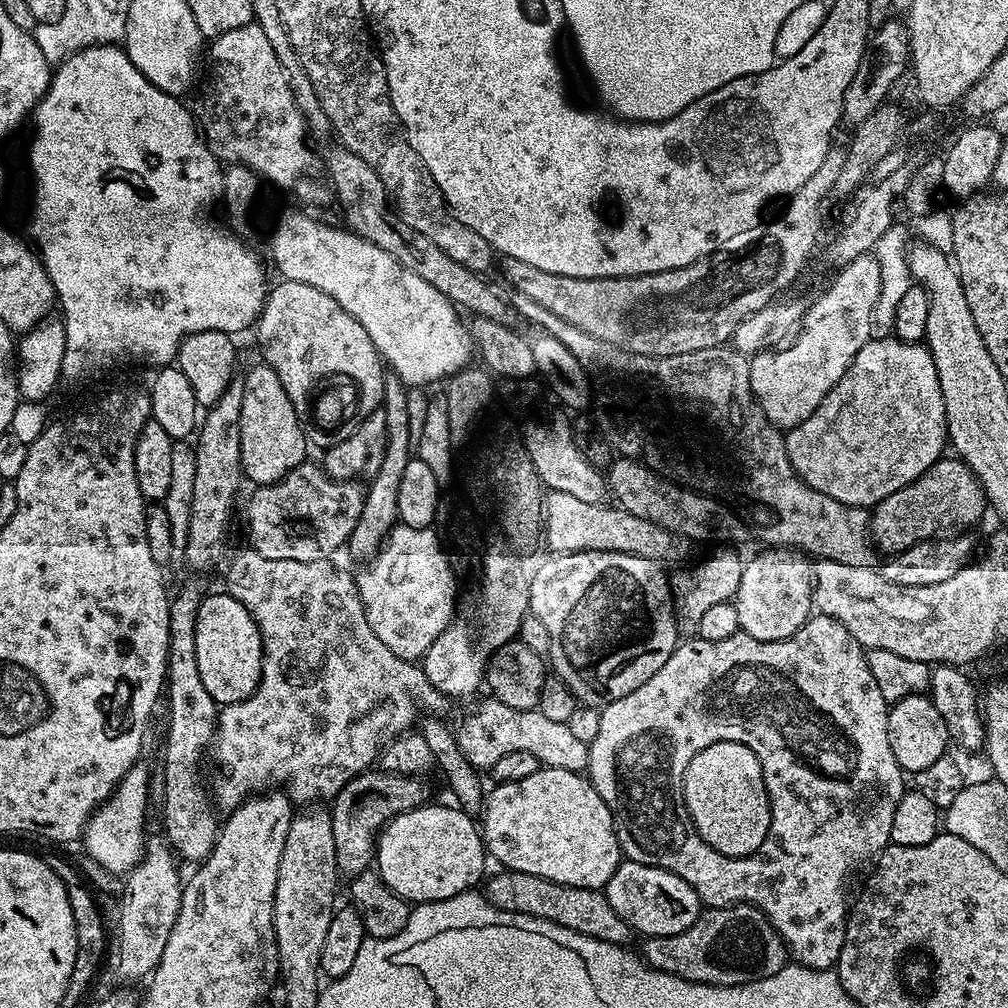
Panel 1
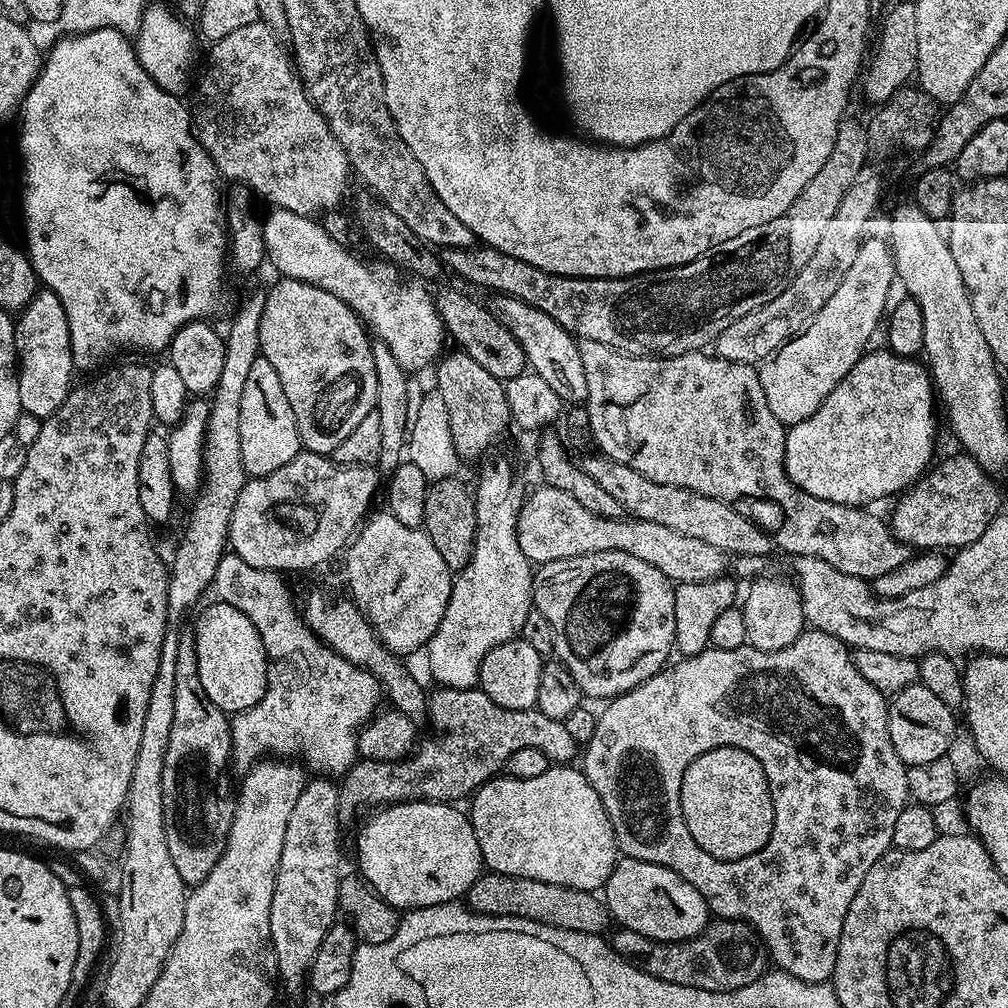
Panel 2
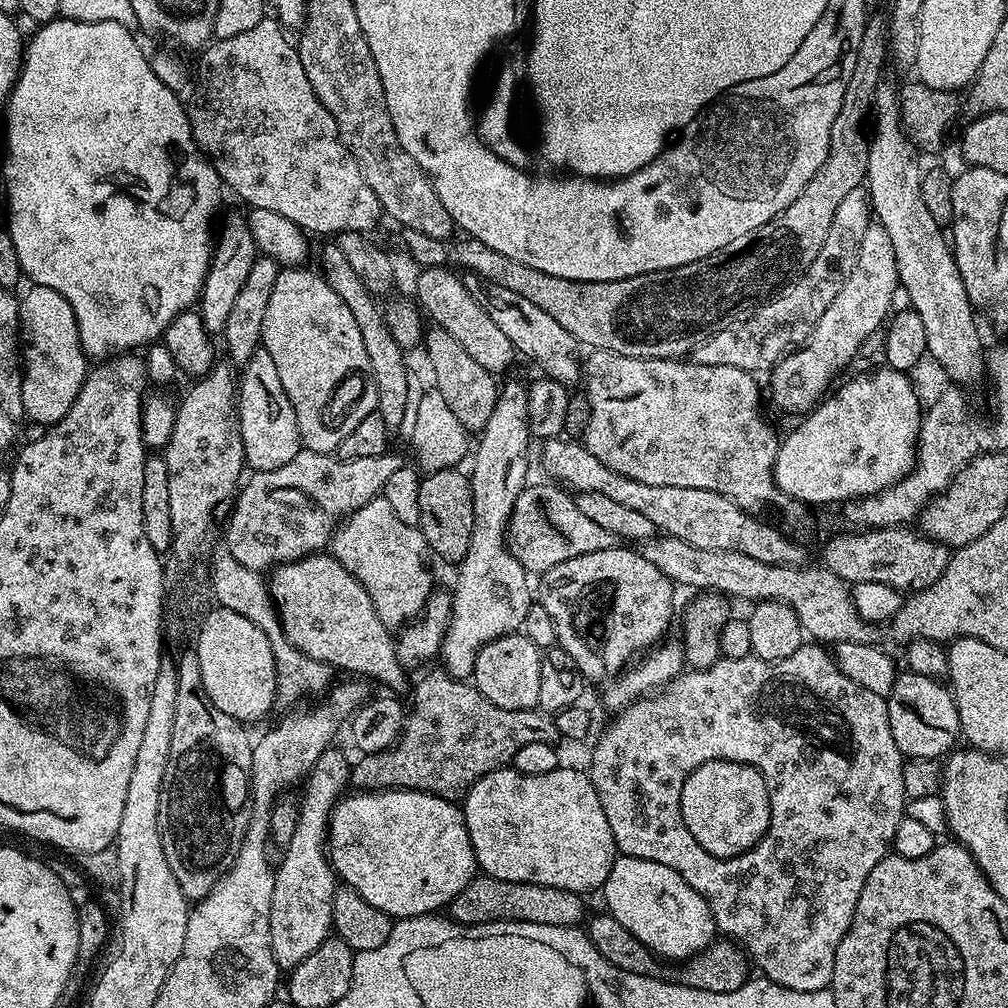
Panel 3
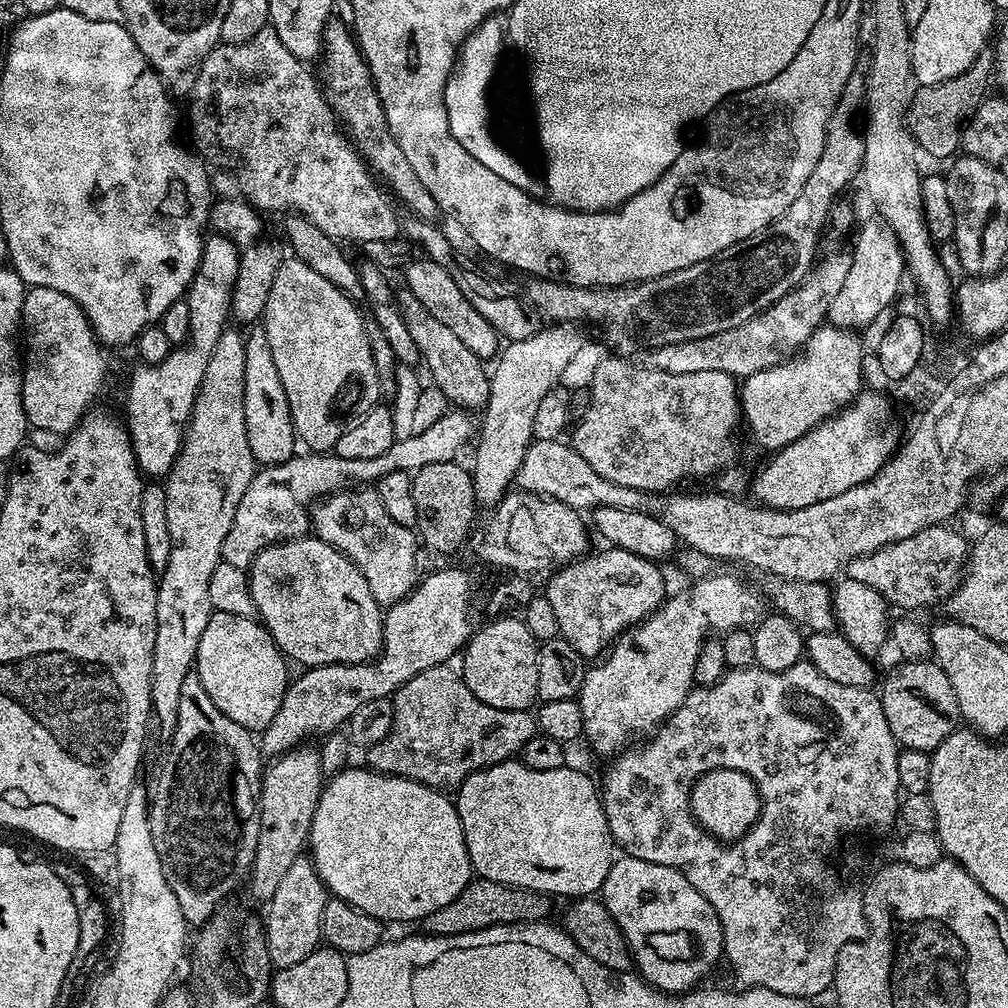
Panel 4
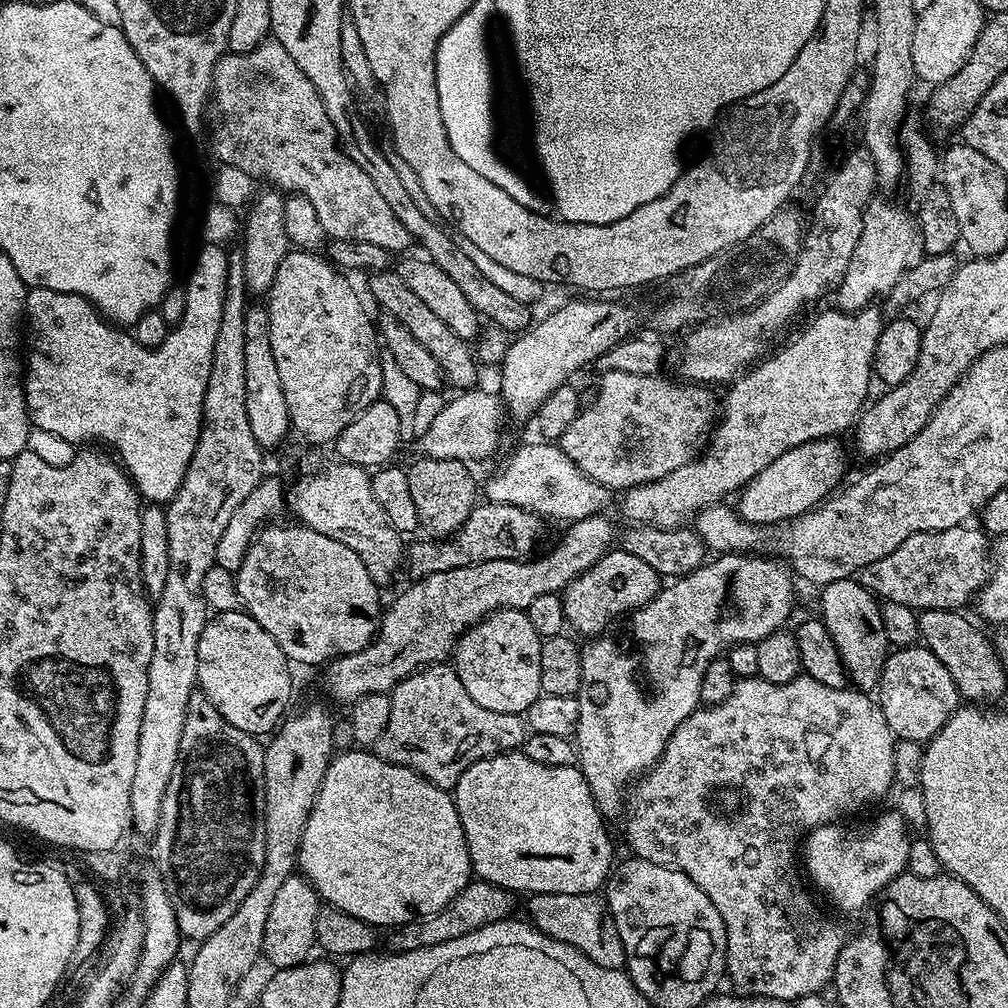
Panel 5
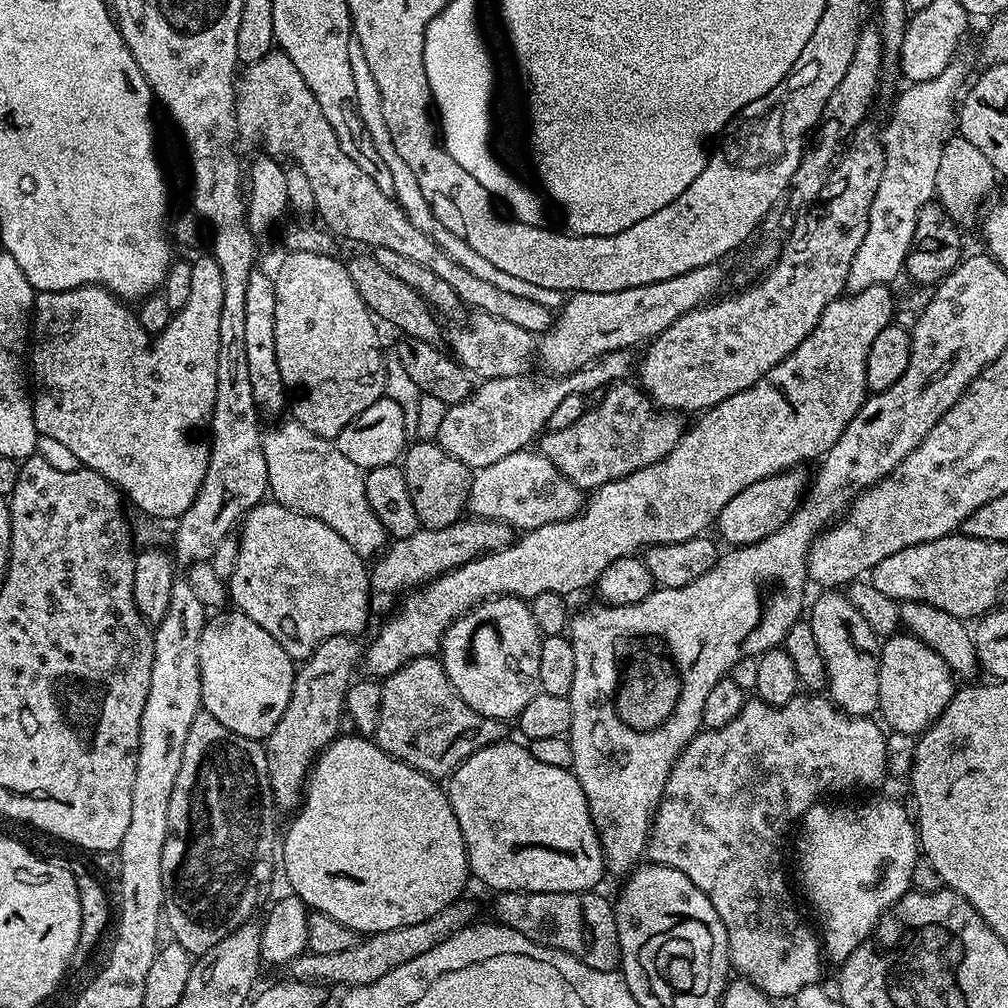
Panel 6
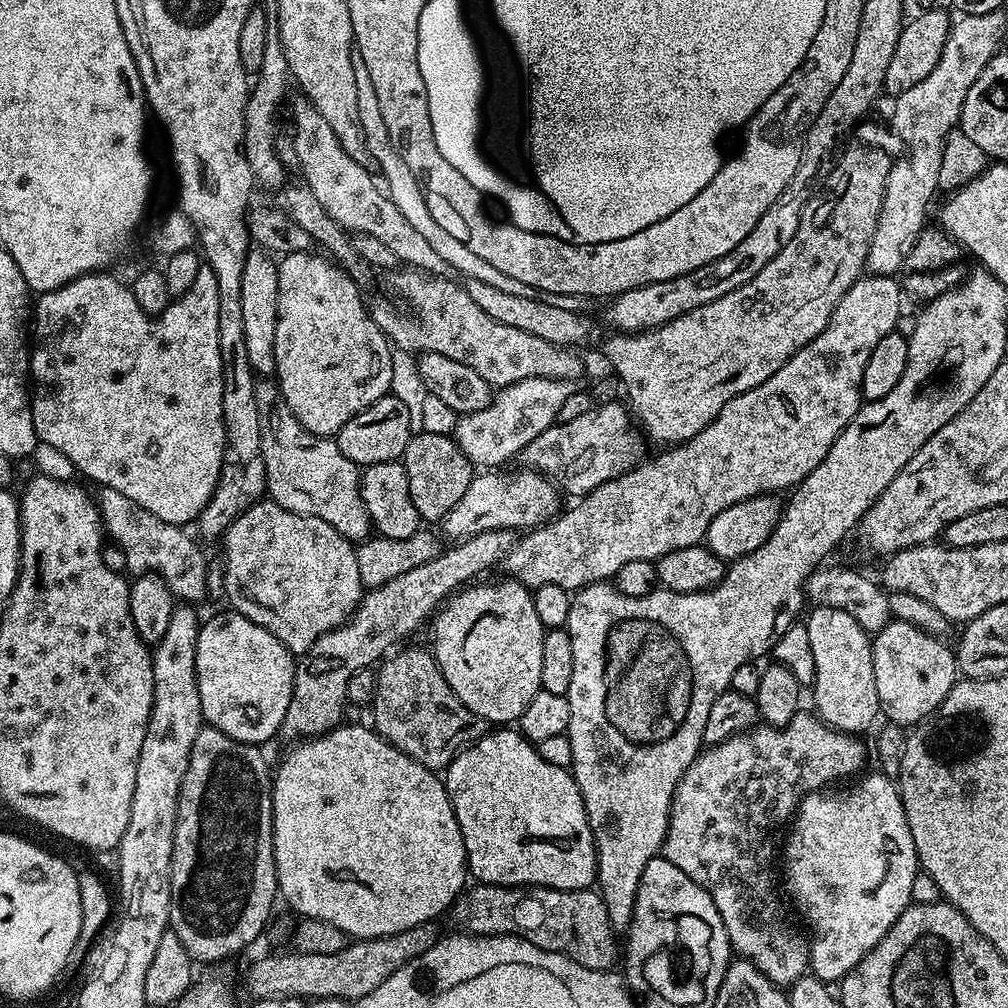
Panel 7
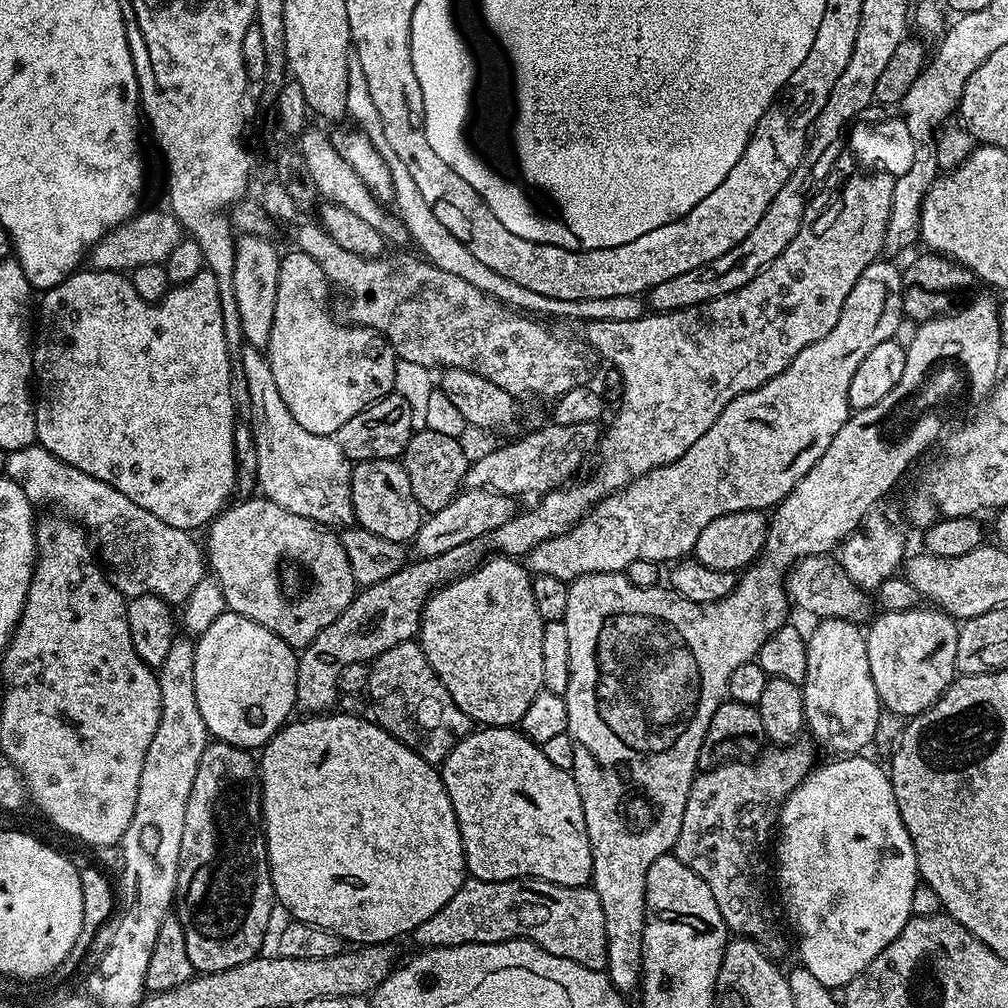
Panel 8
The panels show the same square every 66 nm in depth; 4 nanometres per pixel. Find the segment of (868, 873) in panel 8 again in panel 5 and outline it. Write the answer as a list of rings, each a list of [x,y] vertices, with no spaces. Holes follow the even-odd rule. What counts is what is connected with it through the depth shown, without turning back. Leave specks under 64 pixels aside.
[[[884,812],[877,820],[857,828],[847,828],[846,825],[837,822],[812,829],[802,844],[802,860],[808,863],[813,882],[842,911],[860,912],[883,893],[891,880],[904,875],[908,866],[910,835],[903,818],[896,812]]]

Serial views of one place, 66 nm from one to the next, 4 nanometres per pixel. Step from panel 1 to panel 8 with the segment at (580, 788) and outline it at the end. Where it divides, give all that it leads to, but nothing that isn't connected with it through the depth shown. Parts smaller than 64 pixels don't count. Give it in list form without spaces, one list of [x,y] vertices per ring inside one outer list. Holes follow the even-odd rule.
[[[491,726],[481,727],[479,730],[473,730],[468,733],[466,738],[462,738],[454,746],[454,750],[450,750],[450,754],[444,759],[442,767],[439,769],[440,777],[444,780],[446,786],[446,794],[450,798],[450,802],[454,806],[454,814],[458,818],[458,830],[462,838],[462,846],[464,847],[464,867],[467,875],[474,880],[485,880],[486,882],[502,882],[503,880],[545,880],[551,884],[561,884],[562,886],[570,886],[571,888],[585,887],[592,878],[592,851],[590,850],[590,838],[586,834],[586,818],[582,814],[582,798],[578,794],[578,786],[574,782],[571,772],[566,770],[558,770],[558,766],[554,766],[554,762],[550,762],[550,758],[546,758],[543,747],[535,744],[533,740],[527,740],[524,733],[517,730],[515,727],[509,726],[507,728],[493,728]]]

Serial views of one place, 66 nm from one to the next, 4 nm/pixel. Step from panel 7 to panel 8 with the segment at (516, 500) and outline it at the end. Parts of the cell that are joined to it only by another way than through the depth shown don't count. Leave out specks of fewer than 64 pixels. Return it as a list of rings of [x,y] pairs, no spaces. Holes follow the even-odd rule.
[[[470,488],[461,491],[459,496],[442,510],[425,515],[420,521],[420,529],[414,541],[415,555],[420,558],[434,558],[438,554],[446,554],[446,550],[454,546],[462,546],[462,542],[484,536],[490,530],[498,530],[506,521],[517,515],[513,497],[503,496],[488,488]]]

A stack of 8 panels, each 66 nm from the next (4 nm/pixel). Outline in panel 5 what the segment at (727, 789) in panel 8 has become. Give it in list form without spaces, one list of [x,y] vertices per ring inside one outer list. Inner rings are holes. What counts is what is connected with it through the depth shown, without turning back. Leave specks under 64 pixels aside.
[[[801,674],[795,676],[790,682],[785,684],[775,684],[774,682],[766,682],[760,679],[759,676],[746,676],[737,679],[736,684],[732,687],[732,693],[725,698],[720,704],[713,704],[711,706],[700,706],[697,707],[695,712],[691,712],[690,715],[682,721],[681,724],[674,730],[674,734],[670,734],[670,738],[666,742],[664,747],[664,752],[661,754],[659,760],[653,768],[645,775],[643,778],[637,779],[635,781],[634,787],[636,789],[631,789],[630,799],[626,804],[626,816],[628,812],[628,829],[625,830],[624,836],[628,839],[628,848],[633,857],[638,860],[645,860],[646,862],[654,862],[658,866],[666,866],[667,868],[673,868],[678,870],[682,874],[686,874],[690,878],[690,882],[694,882],[694,886],[698,886],[698,890],[702,890],[702,894],[706,894],[706,898],[710,898],[710,902],[714,902],[714,910],[718,910],[718,914],[722,914],[722,922],[724,923],[724,929],[726,930],[726,954],[724,955],[724,966],[726,969],[726,980],[733,984],[735,991],[741,996],[764,996],[765,998],[774,998],[775,1000],[786,1000],[789,1002],[795,1002],[802,999],[804,996],[814,996],[819,994],[827,983],[834,980],[836,974],[836,963],[838,962],[838,954],[844,951],[844,946],[846,943],[846,935],[831,920],[828,916],[823,916],[820,913],[820,908],[811,900],[810,897],[804,893],[804,884],[800,881],[800,872],[796,868],[792,868],[798,864],[798,841],[805,834],[812,831],[814,828],[820,828],[823,824],[834,824],[843,821],[844,816],[848,816],[851,812],[856,812],[859,808],[868,808],[871,804],[876,804],[884,795],[887,794],[891,788],[894,788],[894,746],[896,745],[897,737],[893,736],[890,726],[886,726],[886,718],[882,714],[879,703],[871,695],[865,692],[861,692],[852,686],[845,686],[843,688],[835,688],[834,686],[822,686],[822,682],[818,682],[814,678],[810,678],[806,674]],[[715,788],[737,788],[738,791],[744,795],[744,809],[737,814],[736,820],[731,820],[728,816],[719,816],[714,809],[708,805],[708,795],[711,794]]]

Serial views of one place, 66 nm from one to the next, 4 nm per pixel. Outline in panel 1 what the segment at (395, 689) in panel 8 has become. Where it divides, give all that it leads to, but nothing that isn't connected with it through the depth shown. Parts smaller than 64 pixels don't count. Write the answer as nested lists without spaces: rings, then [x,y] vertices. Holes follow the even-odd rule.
[[[495,698],[487,699],[478,701],[472,713],[454,728],[460,753],[477,770],[490,770],[498,758],[515,752],[534,754],[540,765],[554,770],[583,773],[587,769],[589,744],[581,742],[568,723],[553,722],[538,710],[514,710],[514,706],[506,706]],[[383,770],[359,772],[342,790],[331,797],[330,813],[333,822],[334,858],[339,875],[351,878],[373,867],[376,859],[377,833],[398,814],[429,803],[430,796],[415,776],[403,776]]]

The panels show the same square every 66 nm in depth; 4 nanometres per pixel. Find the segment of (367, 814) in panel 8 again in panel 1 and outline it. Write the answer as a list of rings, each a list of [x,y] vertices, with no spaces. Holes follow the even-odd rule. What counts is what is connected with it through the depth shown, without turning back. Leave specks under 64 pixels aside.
[[[435,802],[421,804],[420,807],[412,808],[389,820],[378,833],[374,867],[386,882],[386,886],[394,890],[394,894],[398,894],[413,905],[439,904],[441,900],[454,898],[458,894],[475,889],[485,879],[486,849],[481,829],[477,821],[475,824],[472,821],[475,819],[463,808],[451,807],[447,808],[446,805]]]

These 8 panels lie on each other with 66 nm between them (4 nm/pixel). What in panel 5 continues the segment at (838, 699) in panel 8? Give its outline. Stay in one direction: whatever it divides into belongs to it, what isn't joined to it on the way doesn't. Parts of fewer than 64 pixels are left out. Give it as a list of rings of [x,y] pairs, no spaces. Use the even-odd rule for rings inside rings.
[[[856,578],[830,582],[823,585],[819,592],[818,616],[823,620],[826,630],[832,635],[834,646],[838,650],[841,662],[844,663],[847,679],[859,691],[871,693],[879,685],[884,662],[890,651],[888,635],[884,632],[884,623],[880,613],[881,605],[877,597],[873,596]]]

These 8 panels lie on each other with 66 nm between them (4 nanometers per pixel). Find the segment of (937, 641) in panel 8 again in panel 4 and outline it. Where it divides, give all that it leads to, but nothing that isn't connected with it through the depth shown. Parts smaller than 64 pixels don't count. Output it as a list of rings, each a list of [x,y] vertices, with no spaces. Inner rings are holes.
[[[928,658],[904,660],[885,678],[884,685],[882,684],[883,680],[878,688],[882,710],[886,714],[886,722],[890,722],[890,730],[901,749],[913,748],[931,753],[932,749],[937,748],[951,732],[957,731],[962,720],[958,698],[954,698],[954,686],[950,686],[950,678],[940,669],[939,664]]]

